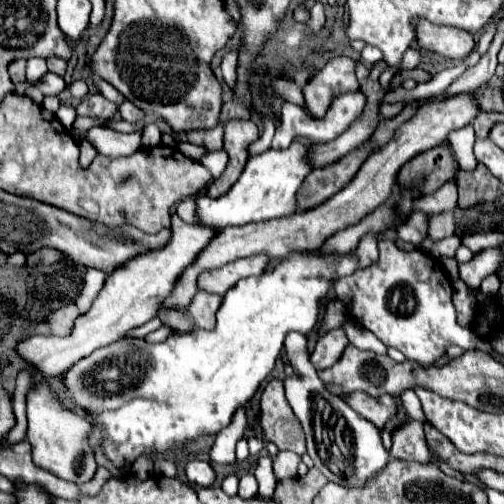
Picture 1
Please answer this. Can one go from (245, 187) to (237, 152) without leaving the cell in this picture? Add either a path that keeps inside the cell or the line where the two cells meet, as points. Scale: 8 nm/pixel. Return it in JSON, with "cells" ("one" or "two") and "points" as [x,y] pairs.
{"cells":"two","points":[[220,197],[228,193],[229,189],[232,189],[232,186],[238,181],[246,167],[249,155]]}

